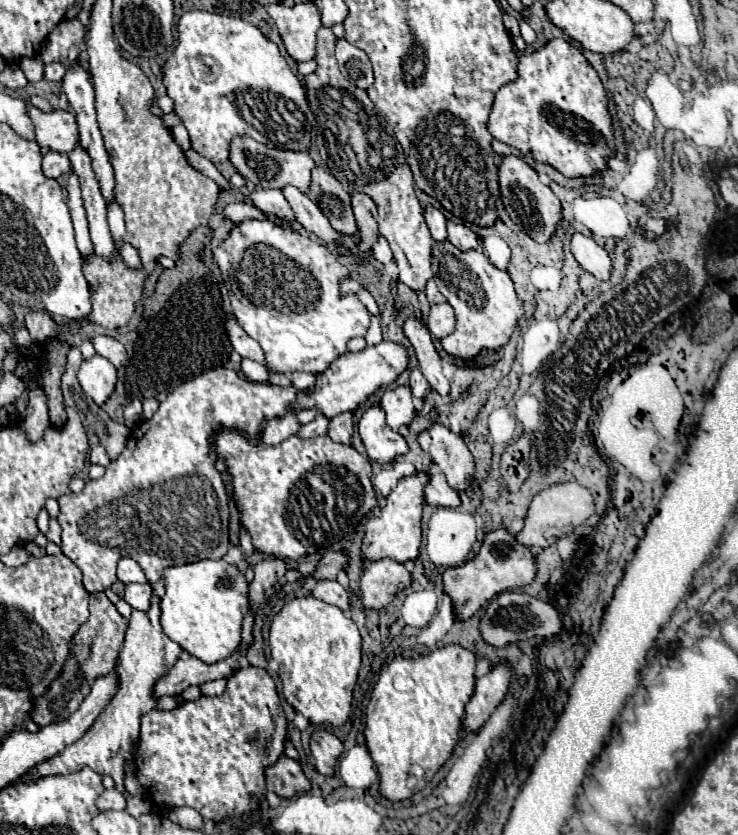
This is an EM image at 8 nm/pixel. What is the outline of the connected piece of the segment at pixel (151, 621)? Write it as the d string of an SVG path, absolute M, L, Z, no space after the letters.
M154 592L152 594L152 604L150 610L146 612L134 612L130 618L130 626L126 630L126 640L118 656L118 676L120 676L120 690L118 694L110 700L106 710L96 718L94 726L74 744L70 744L64 752L36 764L30 772L20 776L12 784L24 784L24 780L42 780L44 776L58 776L58 774L72 774L78 772L80 768L88 766L96 774L110 774L116 782L116 788L124 794L124 762L128 756L134 754L134 748L138 744L138 734L140 734L140 716L148 714L154 706L156 700L152 698L152 686L154 682L168 672L168 668L174 666L178 660L182 648L172 642L160 626L160 596Z

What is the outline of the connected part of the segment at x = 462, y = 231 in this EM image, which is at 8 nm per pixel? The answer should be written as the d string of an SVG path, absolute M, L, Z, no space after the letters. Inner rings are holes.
M454 220L448 222L448 240L460 248L460 250L470 250L470 248L480 248L480 240L478 236L468 228L468 226L460 226Z

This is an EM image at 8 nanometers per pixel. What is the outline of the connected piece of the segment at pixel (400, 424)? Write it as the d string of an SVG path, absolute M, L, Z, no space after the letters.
M390 386L384 392L380 406L386 410L386 422L392 430L400 430L408 426L416 414L410 386Z

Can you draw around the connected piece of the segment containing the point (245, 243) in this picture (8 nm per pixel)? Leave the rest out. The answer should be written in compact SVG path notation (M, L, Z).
M242 220L230 230L230 236L212 250L212 258L224 282L230 284L230 292L234 294L232 312L244 332L260 344L266 360L264 366L270 374L308 372L318 376L334 358L346 352L348 340L366 336L370 326L368 310L360 304L358 296L342 298L338 294L338 280L348 276L348 270L310 236L286 232L268 220Z

